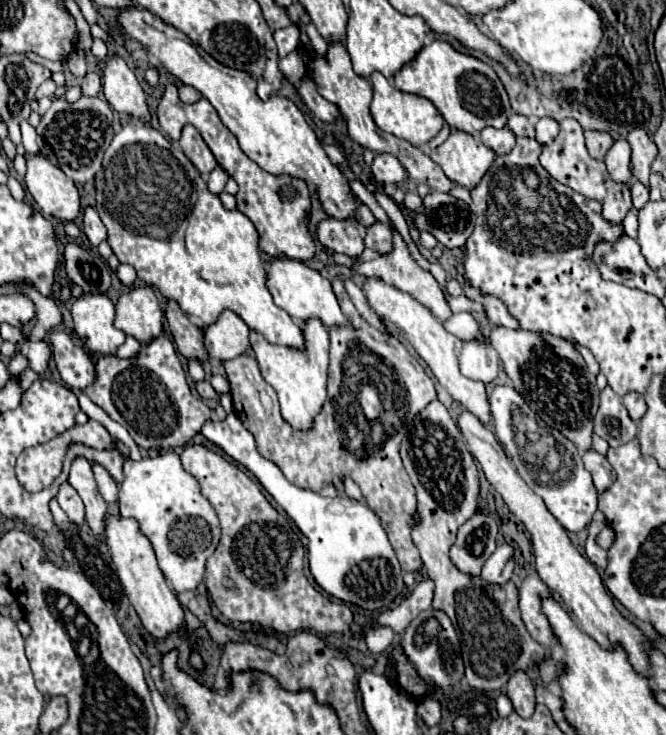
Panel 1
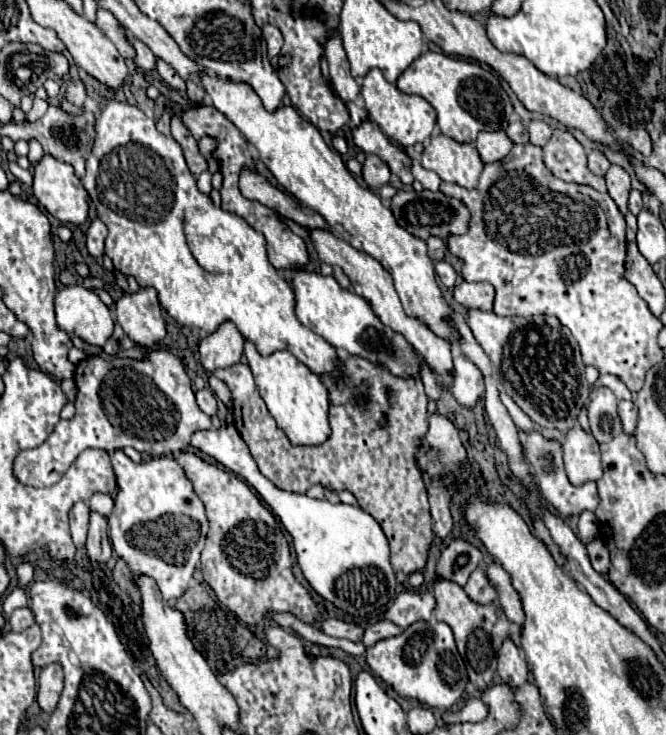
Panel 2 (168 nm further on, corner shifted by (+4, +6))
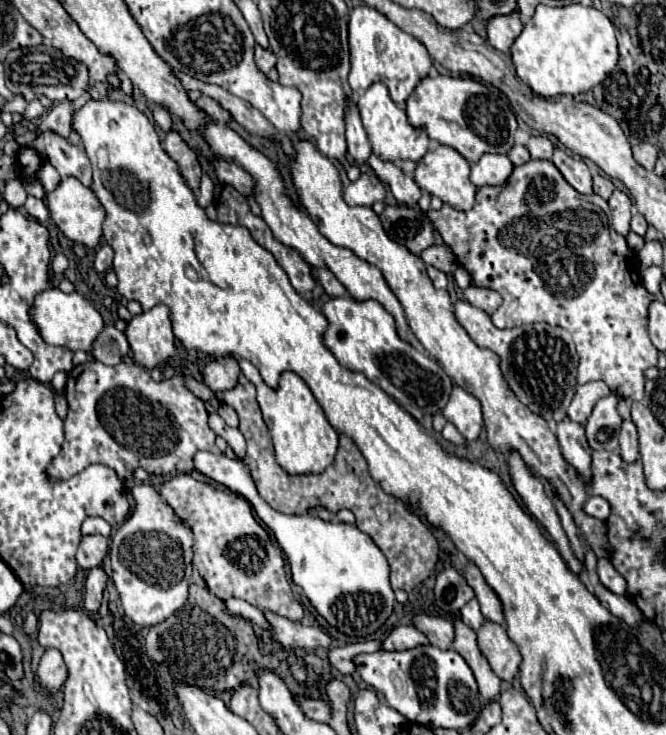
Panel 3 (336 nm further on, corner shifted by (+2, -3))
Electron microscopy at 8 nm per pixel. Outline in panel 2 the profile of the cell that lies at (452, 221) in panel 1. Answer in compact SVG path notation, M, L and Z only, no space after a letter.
M398 190L390 202L390 210L392 210L396 222L406 232L410 232L412 236L416 236L420 240L428 240L430 236L446 238L450 234L464 234L468 230L468 220L470 220L470 212L462 202L448 198L442 192L430 192L430 190L424 190L420 194L416 194L414 190L408 190L408 192Z

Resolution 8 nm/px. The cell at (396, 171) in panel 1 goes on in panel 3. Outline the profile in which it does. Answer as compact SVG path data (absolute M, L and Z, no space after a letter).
M364 171L358 181L344 189L344 199L348 205L372 205L376 201L384 201L384 197L386 189L372 171Z

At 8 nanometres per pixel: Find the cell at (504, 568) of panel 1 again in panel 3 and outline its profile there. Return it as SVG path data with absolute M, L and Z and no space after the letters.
M474 597L474 599L470 599L462 609L460 609L460 613L462 613L462 621L468 625L468 627L472 627L474 631L478 631L488 619L486 617L482 617L482 611L480 611L480 605L478 605L478 599Z

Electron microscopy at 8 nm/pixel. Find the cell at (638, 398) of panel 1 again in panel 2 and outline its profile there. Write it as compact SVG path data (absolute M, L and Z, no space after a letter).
M632 400L618 402L618 412L620 412L620 420L622 420L622 426L624 426L624 432L626 434L634 434L636 422L638 422L638 408L634 406L634 402Z

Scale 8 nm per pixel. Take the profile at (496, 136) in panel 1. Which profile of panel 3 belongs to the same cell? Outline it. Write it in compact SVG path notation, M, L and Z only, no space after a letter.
M484 153L480 157L480 161L472 165L470 181L476 187L482 187L482 185L502 185L502 181L506 181L506 177L512 173L512 167L514 165L508 159L508 155Z

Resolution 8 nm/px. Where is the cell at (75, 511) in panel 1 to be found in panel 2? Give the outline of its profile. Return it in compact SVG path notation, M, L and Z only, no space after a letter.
M76 502L70 512L70 532L72 532L72 540L74 540L76 548L84 548L84 544L86 544L88 520L90 520L88 506L82 502Z

